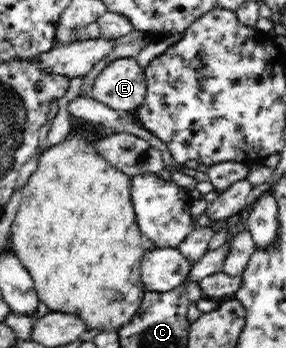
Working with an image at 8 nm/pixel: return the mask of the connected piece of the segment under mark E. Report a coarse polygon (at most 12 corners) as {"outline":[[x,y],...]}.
{"outline":[[136,57],[109,62],[91,98],[135,112],[145,100],[145,69]]}

